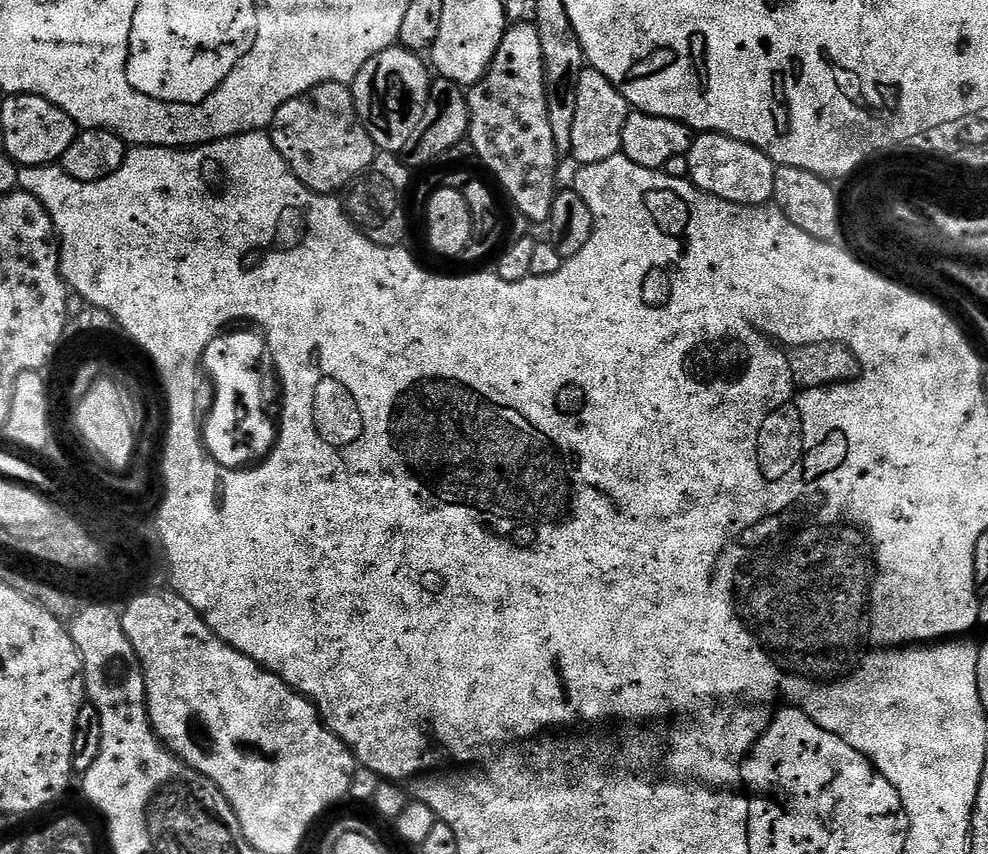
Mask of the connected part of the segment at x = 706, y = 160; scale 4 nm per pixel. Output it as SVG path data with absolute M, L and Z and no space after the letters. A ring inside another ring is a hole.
M706 132L693 139L688 157L688 179L706 194L731 204L764 206L774 197L777 165L762 150L721 132Z

